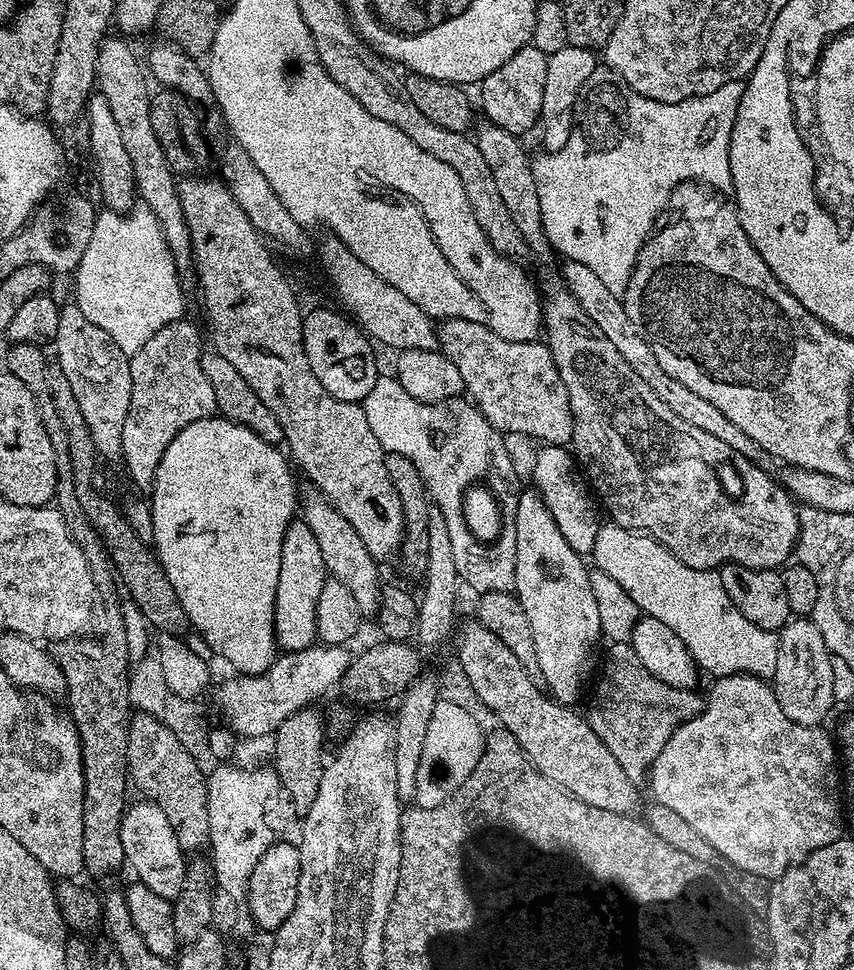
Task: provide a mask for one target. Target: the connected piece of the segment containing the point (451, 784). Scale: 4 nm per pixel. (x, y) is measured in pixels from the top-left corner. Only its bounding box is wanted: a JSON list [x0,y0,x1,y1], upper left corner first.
[415,696,487,809]

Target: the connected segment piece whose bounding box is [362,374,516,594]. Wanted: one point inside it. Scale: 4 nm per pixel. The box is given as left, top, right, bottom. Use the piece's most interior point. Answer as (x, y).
(443, 465)

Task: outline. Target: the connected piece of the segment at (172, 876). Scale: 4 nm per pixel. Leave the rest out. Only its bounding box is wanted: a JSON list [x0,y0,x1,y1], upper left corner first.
[120,802,188,902]

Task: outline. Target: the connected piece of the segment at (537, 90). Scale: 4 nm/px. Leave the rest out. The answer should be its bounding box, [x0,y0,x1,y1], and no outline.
[479,47,548,134]

